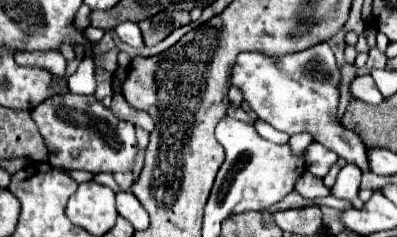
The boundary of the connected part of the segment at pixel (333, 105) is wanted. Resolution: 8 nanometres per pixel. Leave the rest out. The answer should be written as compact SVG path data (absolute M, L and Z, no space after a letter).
M327 42L283 58L269 58L261 52L243 52L237 56L231 82L243 90L243 98L251 104L251 110L273 128L287 132L289 136L307 130L313 134L315 142L333 150L347 162L357 164L363 172L369 172L367 146L353 130L343 130L335 116L339 100L339 68Z

